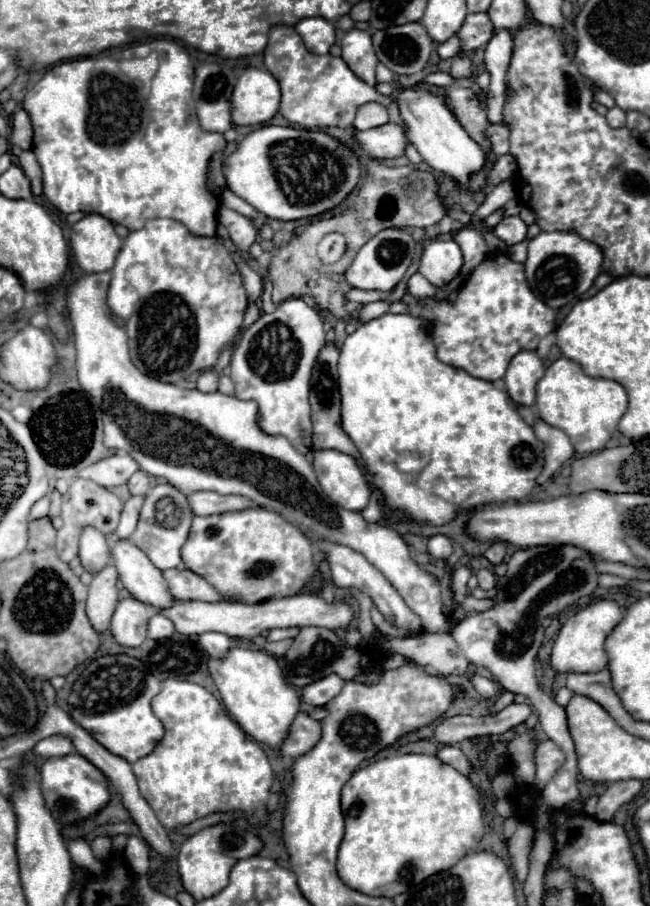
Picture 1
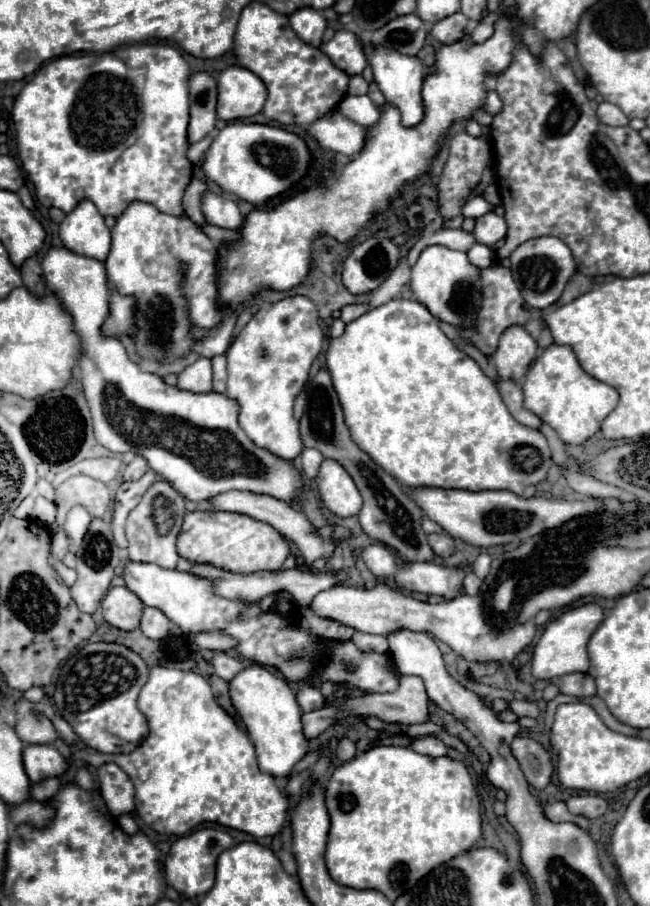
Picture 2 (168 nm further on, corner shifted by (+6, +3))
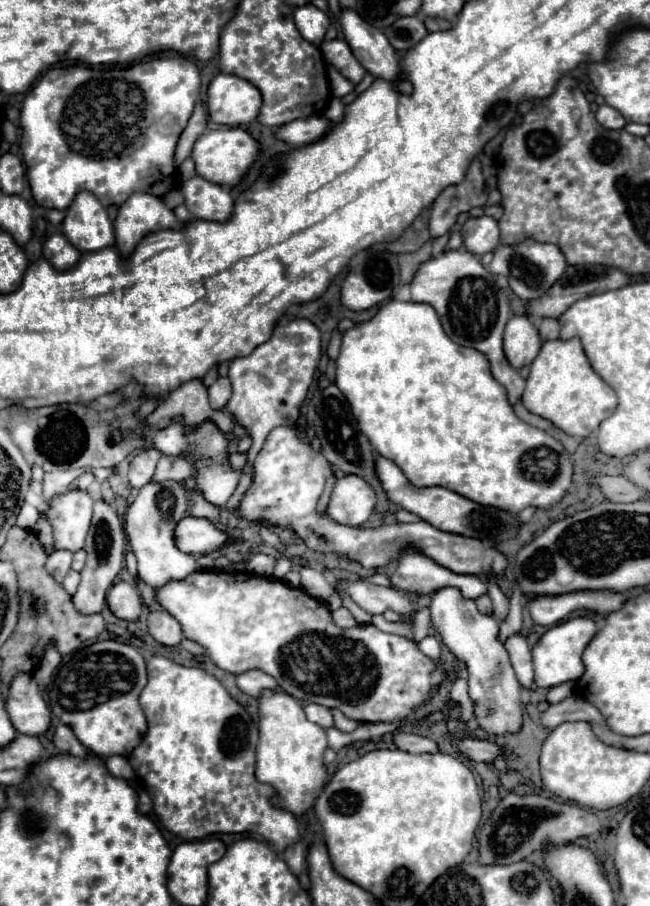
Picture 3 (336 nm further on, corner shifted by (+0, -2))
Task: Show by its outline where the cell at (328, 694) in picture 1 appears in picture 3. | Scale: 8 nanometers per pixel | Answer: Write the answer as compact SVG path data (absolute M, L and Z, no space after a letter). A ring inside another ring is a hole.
M308 703L308 705L304 707L304 711L306 711L308 721L320 725L322 729L332 727L332 711L330 711L328 707L324 707L324 705L316 705L316 703Z

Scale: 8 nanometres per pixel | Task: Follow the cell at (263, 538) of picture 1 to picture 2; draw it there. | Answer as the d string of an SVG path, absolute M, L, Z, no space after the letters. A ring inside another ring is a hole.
M188 512L178 536L178 554L194 564L212 564L226 572L276 572L292 556L290 542L270 524L236 512Z

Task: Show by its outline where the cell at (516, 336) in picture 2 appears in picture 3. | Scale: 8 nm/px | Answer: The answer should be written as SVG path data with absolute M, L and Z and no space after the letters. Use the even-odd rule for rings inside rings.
M512 315L504 329L504 353L514 369L530 365L542 347L536 325L526 315Z

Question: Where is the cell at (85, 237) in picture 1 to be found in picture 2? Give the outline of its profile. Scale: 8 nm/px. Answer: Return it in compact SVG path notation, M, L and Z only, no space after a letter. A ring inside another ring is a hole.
M82 200L60 224L60 240L70 252L90 256L104 262L110 252L110 230L98 208L90 200Z

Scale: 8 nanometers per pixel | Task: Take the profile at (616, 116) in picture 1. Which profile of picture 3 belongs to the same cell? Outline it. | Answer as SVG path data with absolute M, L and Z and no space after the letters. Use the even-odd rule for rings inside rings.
M600 105L600 107L598 107L596 119L598 119L600 125L604 125L606 129L622 129L622 127L626 125L624 117L622 117L616 109L612 109L612 107L608 107L608 105Z

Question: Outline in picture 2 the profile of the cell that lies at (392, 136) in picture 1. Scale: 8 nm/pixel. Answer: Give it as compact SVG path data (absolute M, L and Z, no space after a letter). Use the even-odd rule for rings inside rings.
M336 110L310 124L308 130L320 142L320 146L346 156L356 156L358 152L362 152L362 144L366 144L368 132L368 128L346 120L346 116Z

